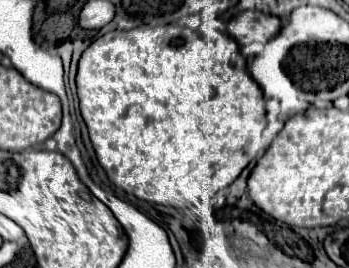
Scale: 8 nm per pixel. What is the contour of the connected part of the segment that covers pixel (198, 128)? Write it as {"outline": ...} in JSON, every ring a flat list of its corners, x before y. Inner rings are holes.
{"outline":[[170,24,170,26,138,26,132,30,114,30,100,38,96,38,82,54,78,64,78,98,80,98,80,114,88,126,90,142,96,150,100,166,106,170,108,178,122,188,128,194,134,194,140,200,172,206,172,208,200,208,204,204,212,204,212,198,228,188,240,172,258,156,258,152,264,148,262,144,262,132,266,128,266,96,262,88,256,84,256,80,248,72,248,62,240,52,238,42,224,34,218,40,206,40,198,30,190,30,186,26]]}

